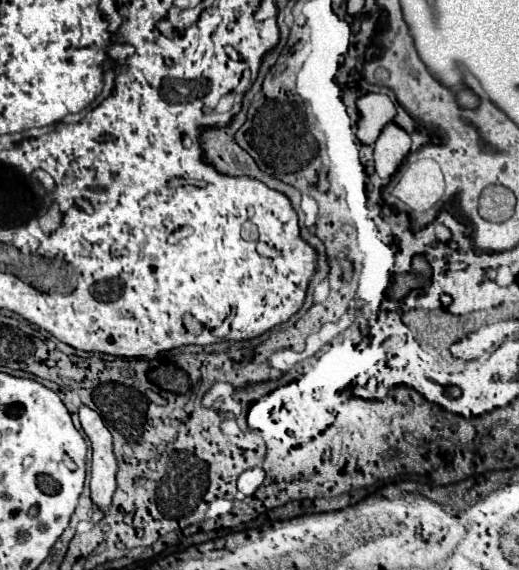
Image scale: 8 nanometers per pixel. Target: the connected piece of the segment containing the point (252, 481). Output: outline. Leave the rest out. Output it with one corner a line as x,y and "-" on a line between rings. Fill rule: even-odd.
252,467
238,477
238,491
242,495
252,495
262,485
262,481
264,481
264,469

